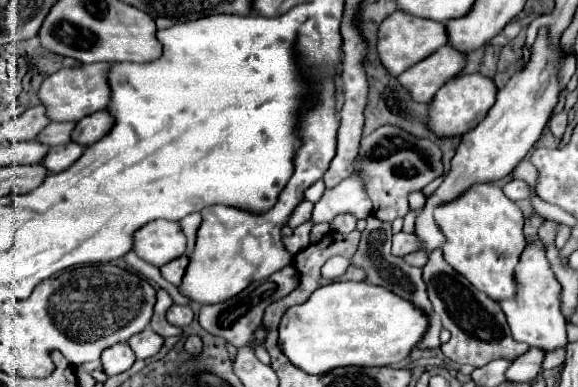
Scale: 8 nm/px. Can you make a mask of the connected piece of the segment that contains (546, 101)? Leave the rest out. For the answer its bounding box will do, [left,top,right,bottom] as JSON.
[413,31,561,255]

